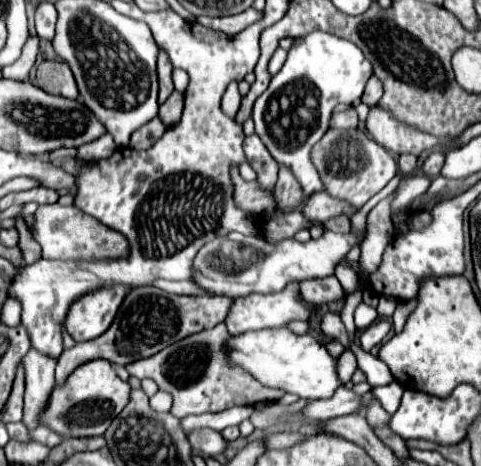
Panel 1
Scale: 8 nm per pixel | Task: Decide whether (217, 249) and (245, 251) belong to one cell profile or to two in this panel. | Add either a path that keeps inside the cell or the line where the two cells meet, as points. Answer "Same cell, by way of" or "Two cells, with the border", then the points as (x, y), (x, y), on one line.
Same cell, by way of (232, 257)

